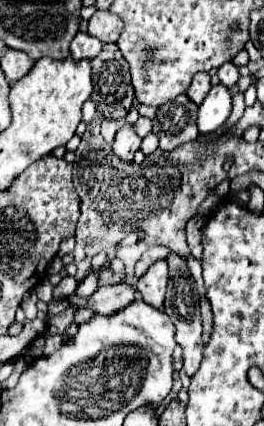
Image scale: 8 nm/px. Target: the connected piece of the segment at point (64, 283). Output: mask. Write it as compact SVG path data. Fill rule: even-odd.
M64 276L60 280L60 284L54 288L54 298L68 298L68 296L72 296L76 292L76 286L78 286L78 282L76 282L74 276Z

